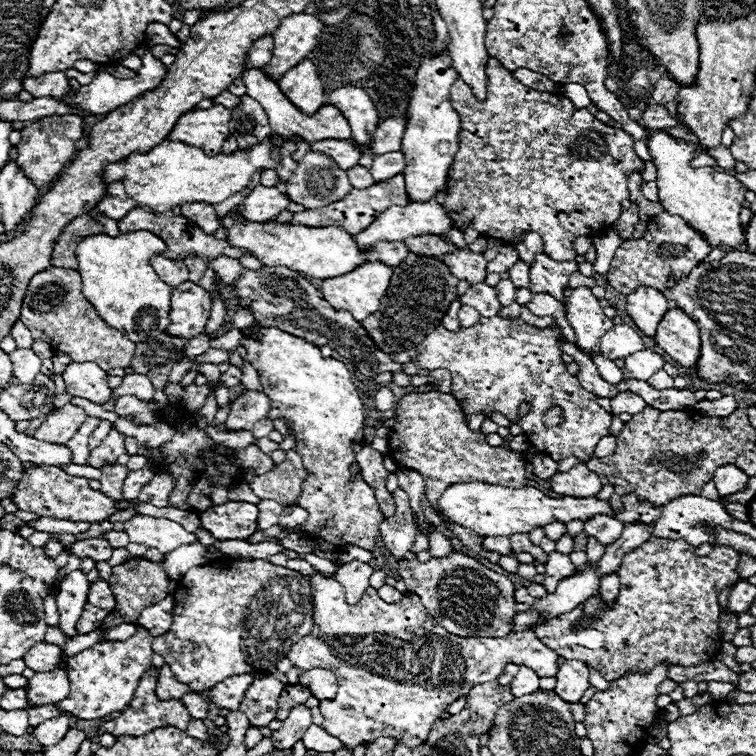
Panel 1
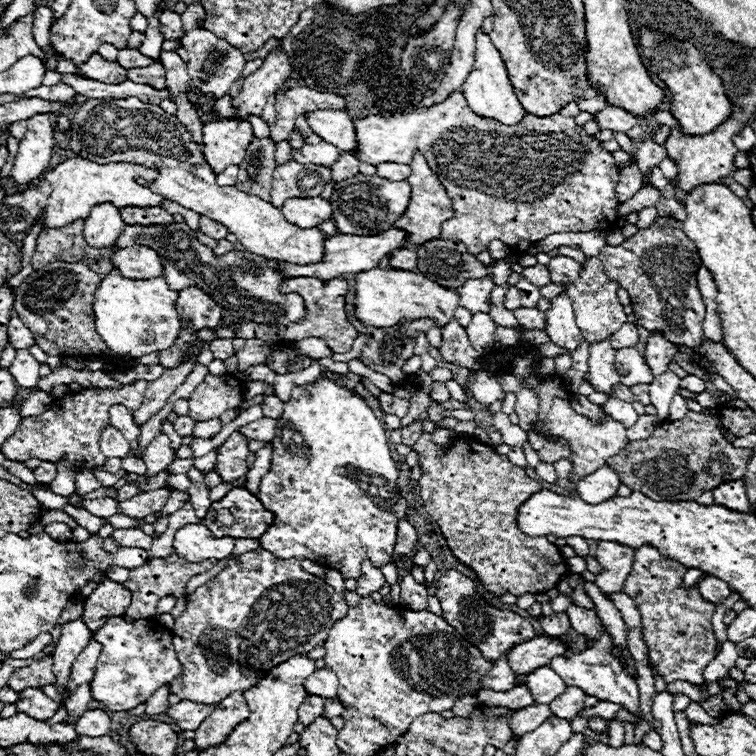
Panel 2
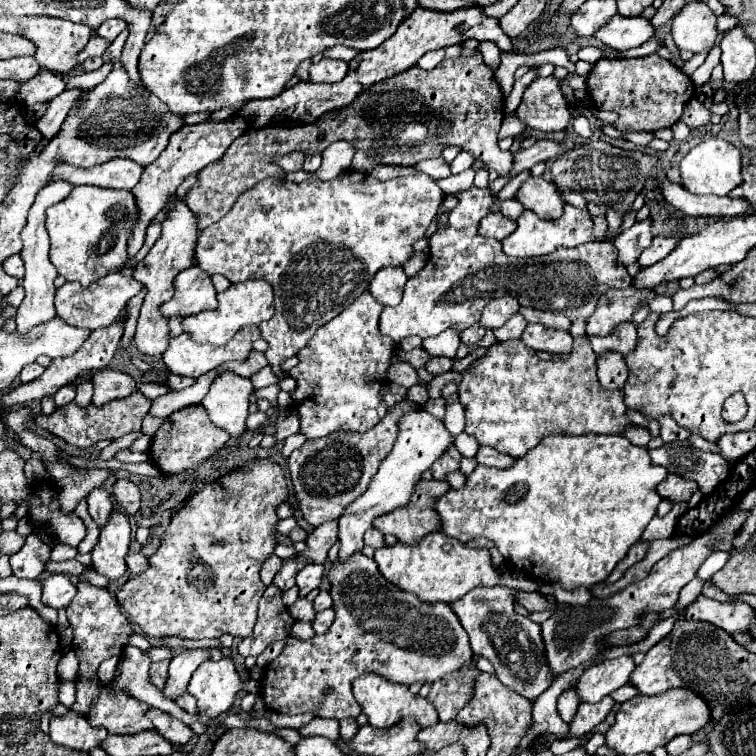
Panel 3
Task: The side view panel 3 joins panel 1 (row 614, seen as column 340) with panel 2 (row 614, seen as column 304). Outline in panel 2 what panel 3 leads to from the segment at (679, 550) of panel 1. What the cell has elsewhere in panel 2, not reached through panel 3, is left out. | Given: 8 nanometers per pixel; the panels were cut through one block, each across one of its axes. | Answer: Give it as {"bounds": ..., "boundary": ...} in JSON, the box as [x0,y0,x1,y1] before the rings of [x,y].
{"bounds":[622,544,716,684],"boundary":[[[644,544],[634,550],[634,568],[628,574],[628,580],[624,582],[622,590],[636,602],[636,608],[642,618],[642,634],[644,634],[644,642],[648,646],[648,656],[650,656],[650,662],[658,668],[658,674],[666,682],[686,680],[690,684],[704,684],[702,672],[708,666],[708,662],[714,660],[714,656],[716,656],[714,654],[716,636],[714,636],[714,628],[710,622],[716,606],[708,604],[700,598],[696,584],[690,588],[684,588],[682,576],[684,576],[684,566],[678,560],[664,558],[654,546]]]}

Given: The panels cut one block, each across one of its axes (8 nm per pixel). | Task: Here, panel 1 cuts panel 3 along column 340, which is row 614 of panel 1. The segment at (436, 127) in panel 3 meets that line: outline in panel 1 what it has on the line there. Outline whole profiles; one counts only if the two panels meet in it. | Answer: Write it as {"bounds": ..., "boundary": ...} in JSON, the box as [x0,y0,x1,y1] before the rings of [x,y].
{"bounds":[100,558,170,630],"boundary":[[[130,558],[124,564],[114,566],[112,576],[106,582],[110,584],[110,590],[114,594],[116,608],[100,624],[102,630],[114,628],[118,624],[136,624],[142,610],[146,610],[148,606],[152,606],[152,604],[156,604],[156,602],[160,602],[168,596],[170,578],[166,576],[166,572],[162,570],[162,566],[158,562],[150,562],[150,560],[144,560],[144,558]]]}

